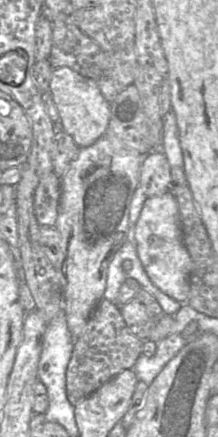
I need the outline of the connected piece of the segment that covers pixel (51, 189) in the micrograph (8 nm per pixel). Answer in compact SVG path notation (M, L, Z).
M54 171L45 173L34 192L34 213L39 226L55 226L61 195L61 178Z

